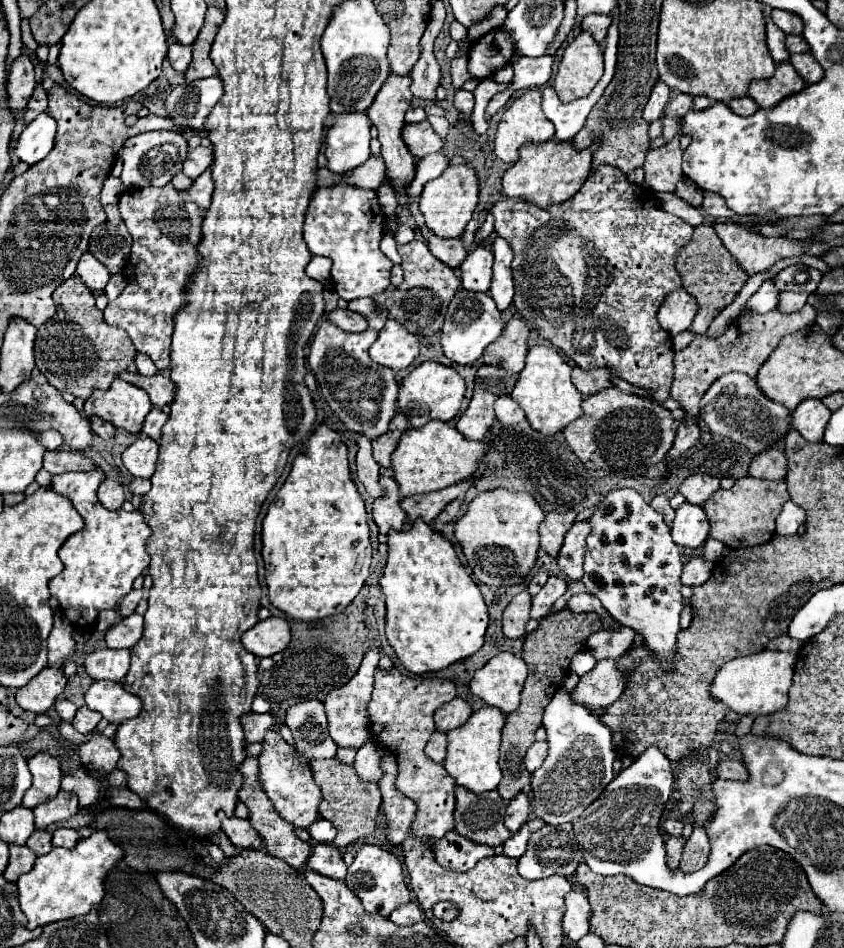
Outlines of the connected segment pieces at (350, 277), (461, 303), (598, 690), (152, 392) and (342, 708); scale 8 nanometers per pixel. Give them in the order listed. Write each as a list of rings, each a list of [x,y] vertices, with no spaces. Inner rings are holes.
[[[318,187],[312,195],[304,221],[304,239],[312,255],[332,259],[332,287],[344,301],[378,295],[390,285],[390,269],[394,263],[378,247],[382,231],[384,215],[376,191]]]
[[[458,289],[448,305],[448,315],[442,327],[442,351],[450,361],[468,365],[476,361],[484,353],[484,349],[498,339],[502,329],[502,315],[488,293],[470,293],[466,289]]]
[[[614,659],[598,661],[592,671],[580,677],[578,685],[570,693],[570,699],[584,705],[588,711],[612,705],[622,695],[626,685],[626,677],[616,669],[614,663]]]
[[[124,371],[120,375],[120,379],[144,389],[152,401],[154,407],[164,407],[168,403],[174,401],[174,395],[176,395],[176,385],[168,379],[168,377],[162,377],[162,375],[154,375],[154,377],[144,377],[144,375],[132,375],[128,371]]]
[[[370,649],[364,659],[362,665],[358,669],[358,673],[342,687],[336,687],[328,693],[324,707],[326,707],[326,717],[328,717],[328,733],[334,739],[334,743],[338,747],[352,747],[352,749],[360,749],[368,739],[368,711],[366,705],[370,701],[370,693],[372,693],[372,683],[374,683],[374,669],[378,667],[378,659],[380,659],[380,651],[378,649]]]

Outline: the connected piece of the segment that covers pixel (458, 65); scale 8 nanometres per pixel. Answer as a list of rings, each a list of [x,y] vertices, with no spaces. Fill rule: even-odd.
[[[461,41],[458,43],[458,45],[458,56],[455,57],[450,63],[452,84],[455,89],[461,89],[464,83],[472,78],[468,73],[466,56],[466,53],[470,49],[471,44],[467,41]]]

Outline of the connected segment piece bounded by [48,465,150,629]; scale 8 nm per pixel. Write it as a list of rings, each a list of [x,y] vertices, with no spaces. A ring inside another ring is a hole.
[[[96,465],[96,469],[86,473],[56,475],[52,481],[52,489],[66,495],[86,523],[82,531],[70,535],[60,547],[58,557],[64,563],[64,571],[48,583],[50,595],[58,599],[62,615],[78,629],[92,629],[100,611],[114,609],[132,591],[134,579],[150,563],[150,553],[146,551],[150,527],[138,509],[128,513],[124,509],[108,511],[102,507],[96,489],[104,479],[106,473]]]

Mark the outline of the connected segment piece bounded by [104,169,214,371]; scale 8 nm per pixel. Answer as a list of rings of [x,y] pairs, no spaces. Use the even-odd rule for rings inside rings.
[[[210,169],[204,171],[194,185],[188,191],[178,191],[172,185],[166,187],[144,187],[144,189],[126,189],[120,197],[120,215],[134,239],[130,261],[122,269],[122,275],[126,277],[126,287],[122,295],[108,303],[104,309],[106,323],[124,329],[128,337],[132,339],[134,347],[142,353],[146,353],[154,365],[164,371],[170,367],[170,343],[174,333],[174,317],[178,311],[186,307],[186,285],[190,283],[190,275],[196,273],[198,265],[202,263],[202,257],[198,255],[198,245],[202,241],[202,221],[206,215],[206,209],[210,207],[214,191],[214,181]]]

